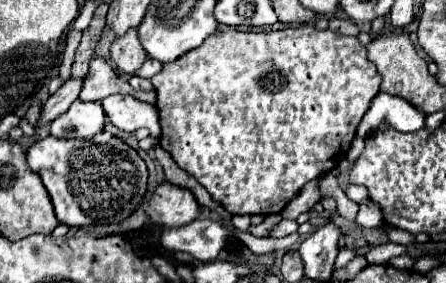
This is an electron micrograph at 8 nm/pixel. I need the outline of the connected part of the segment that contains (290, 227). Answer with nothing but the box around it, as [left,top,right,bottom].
[271,220,299,238]

